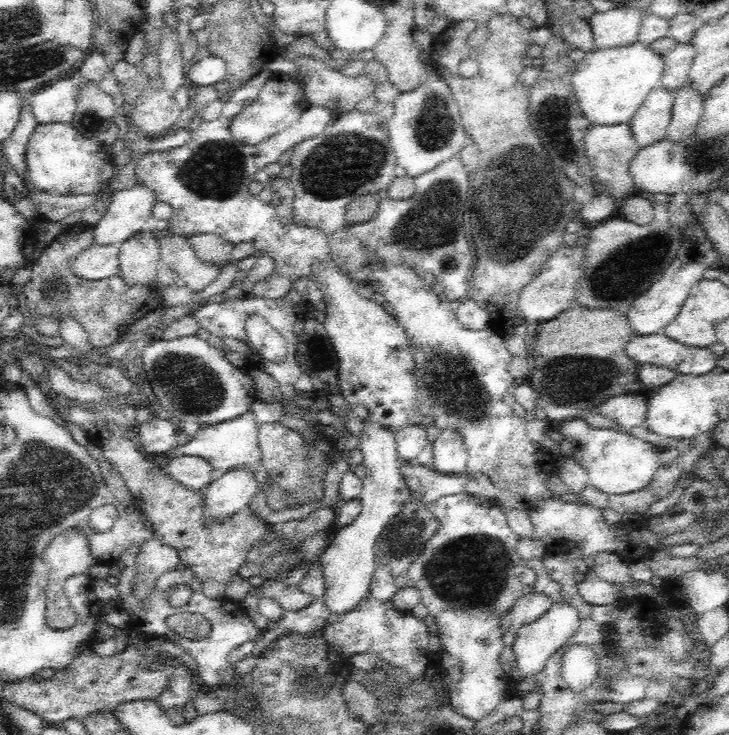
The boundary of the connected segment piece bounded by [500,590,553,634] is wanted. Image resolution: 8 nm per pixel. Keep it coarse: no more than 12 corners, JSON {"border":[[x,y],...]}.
{"border":[[524,592],[502,614],[504,634],[540,618],[552,599],[540,592]]}

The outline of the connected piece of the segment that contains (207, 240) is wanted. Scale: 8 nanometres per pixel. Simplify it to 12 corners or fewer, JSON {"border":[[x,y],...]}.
{"border":[[208,232],[186,237],[200,260],[228,263],[234,244]]}

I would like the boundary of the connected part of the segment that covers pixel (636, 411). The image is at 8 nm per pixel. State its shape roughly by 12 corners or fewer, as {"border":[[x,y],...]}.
{"border":[[644,394],[618,395],[594,412],[625,431],[646,421]]}

